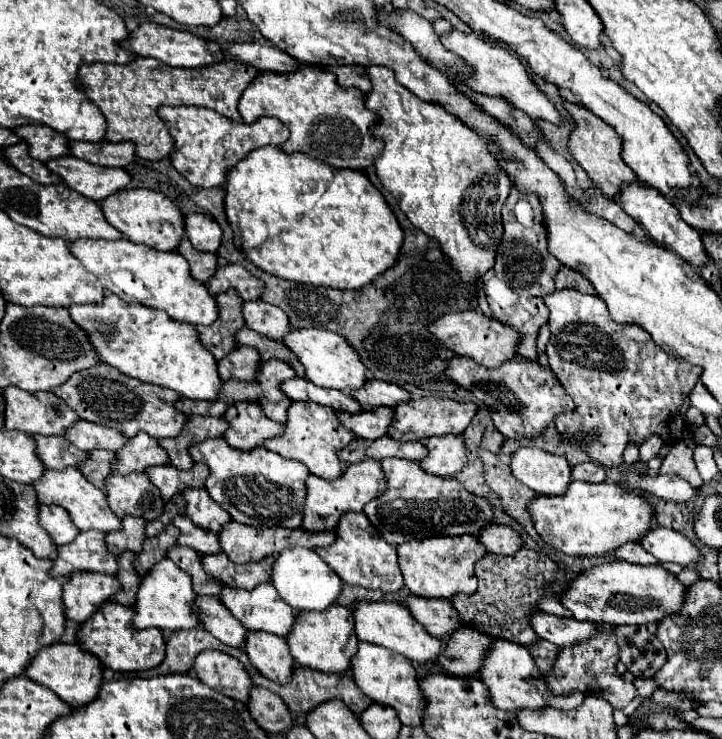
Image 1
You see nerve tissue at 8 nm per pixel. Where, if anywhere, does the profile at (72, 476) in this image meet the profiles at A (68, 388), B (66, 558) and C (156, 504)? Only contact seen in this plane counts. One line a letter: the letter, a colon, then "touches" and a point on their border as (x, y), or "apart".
A: apart
B: touches (94, 529)
C: touches (109, 506)

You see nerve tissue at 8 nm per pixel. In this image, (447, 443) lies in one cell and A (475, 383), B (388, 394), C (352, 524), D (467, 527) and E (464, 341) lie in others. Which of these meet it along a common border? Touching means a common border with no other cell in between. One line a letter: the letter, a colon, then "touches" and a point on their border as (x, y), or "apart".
A: apart
B: apart
C: apart
D: touches (431, 473)
E: apart

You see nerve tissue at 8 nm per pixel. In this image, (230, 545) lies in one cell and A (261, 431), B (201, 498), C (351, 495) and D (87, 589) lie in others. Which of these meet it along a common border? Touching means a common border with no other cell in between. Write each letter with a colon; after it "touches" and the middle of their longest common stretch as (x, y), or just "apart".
A: apart
B: touches (224, 525)
C: touches (317, 531)
D: apart

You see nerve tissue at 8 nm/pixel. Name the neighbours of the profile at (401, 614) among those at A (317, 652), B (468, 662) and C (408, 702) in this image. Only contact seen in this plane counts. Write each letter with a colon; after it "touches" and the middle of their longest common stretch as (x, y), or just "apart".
A: touches (353, 624)
B: touches (441, 652)
C: touches (387, 649)

